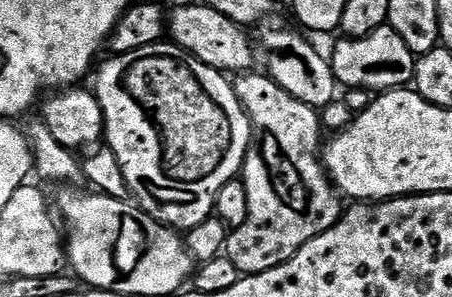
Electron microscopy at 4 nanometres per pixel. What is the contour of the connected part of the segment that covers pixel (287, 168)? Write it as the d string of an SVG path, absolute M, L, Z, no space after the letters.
M242 72L232 79L235 96L243 104L249 122L253 126L253 139L249 141L249 151L245 157L243 167L243 181L247 188L247 220L236 227L225 241L224 257L239 268L242 276L267 272L267 268L275 268L303 244L315 240L323 232L327 232L341 219L343 213L342 195L333 185L323 161L323 127L320 113L314 107L303 104L303 100L295 100L291 92L279 88L275 80L268 73Z

